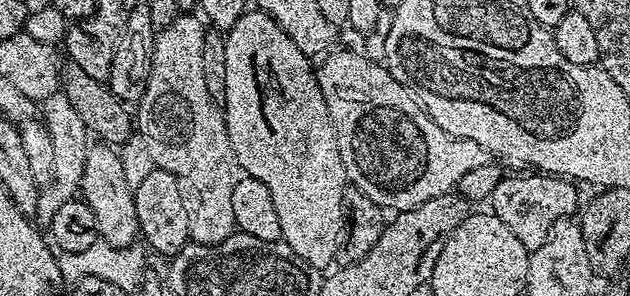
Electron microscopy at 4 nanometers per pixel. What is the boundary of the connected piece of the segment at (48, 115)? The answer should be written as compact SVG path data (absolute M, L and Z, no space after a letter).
M63 91L49 95L49 99L41 102L41 120L49 131L51 140L49 159L52 159L55 167L55 182L40 192L37 217L38 220L43 220L43 223L49 223L53 219L54 212L80 192L79 181L83 178L83 168L89 148L89 140L87 141L89 130L81 115L77 115L77 107L69 103L67 94Z

